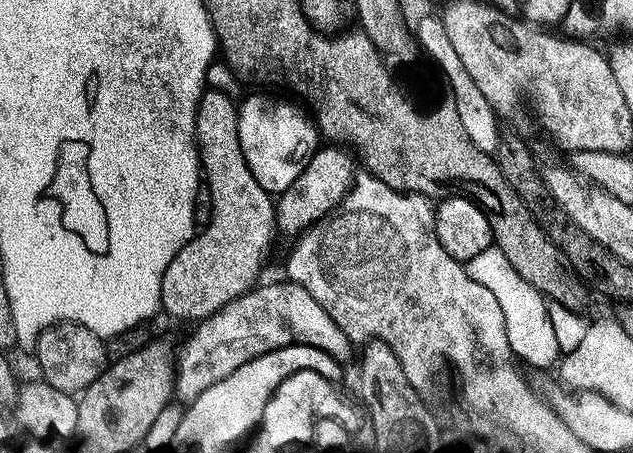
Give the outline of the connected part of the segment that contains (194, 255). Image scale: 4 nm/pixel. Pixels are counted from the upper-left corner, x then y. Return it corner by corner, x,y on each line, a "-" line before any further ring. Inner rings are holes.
206,89
200,100
197,101
197,157
201,160
201,172
203,175
204,185
209,185
209,223
205,227
198,229
194,233
193,239
183,248
179,248
179,252
171,260
171,264
167,264
167,272
163,272
163,280
161,281
161,310
169,313
173,318
182,318
188,324
196,324
202,318
210,318
217,310
223,309
233,298
243,296
258,285
261,269
265,266
265,257
269,254
269,245
273,242
273,234
277,230
277,211
275,209
274,199
259,184
259,180
255,180
255,176
251,172
251,168
247,168
247,160
243,160
243,148
239,148
239,120
237,119
238,103
232,102
227,95
221,90

